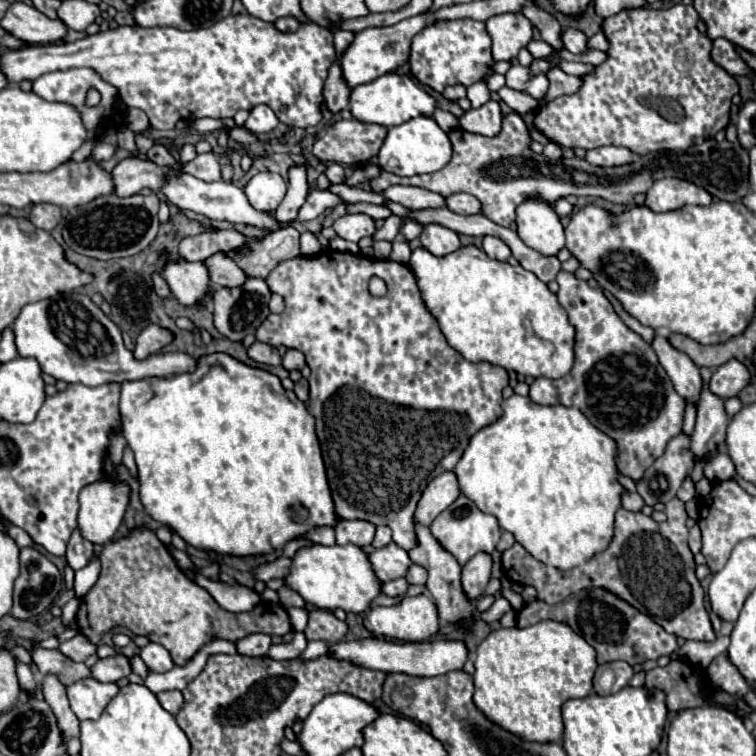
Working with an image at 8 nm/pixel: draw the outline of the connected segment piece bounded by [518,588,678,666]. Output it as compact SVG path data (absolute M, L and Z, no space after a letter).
M590 588L576 592L558 604L532 600L518 612L518 626L526 628L536 624L538 620L548 620L548 618L558 622L568 622L572 630L576 630L576 634L580 634L598 652L598 664L624 660L630 666L634 666L634 664L642 664L644 660L670 656L678 648L674 634L668 634L652 618L638 612L628 602L620 600L618 596L614 596L604 588Z

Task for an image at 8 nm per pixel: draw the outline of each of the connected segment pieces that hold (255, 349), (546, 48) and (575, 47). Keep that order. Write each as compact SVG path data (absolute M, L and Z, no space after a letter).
M258 340L248 348L248 356L260 364L270 364L270 366L280 366L280 362L282 362L282 358L274 346L258 342Z
M532 40L526 48L532 54L534 59L546 57L552 52L552 47L544 41Z
M568 28L562 34L562 42L564 42L564 48L570 50L572 54L584 54L584 52L588 52L588 38L578 28Z

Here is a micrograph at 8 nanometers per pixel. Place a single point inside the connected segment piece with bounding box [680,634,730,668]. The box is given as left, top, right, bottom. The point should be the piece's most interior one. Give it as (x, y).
(702, 653)

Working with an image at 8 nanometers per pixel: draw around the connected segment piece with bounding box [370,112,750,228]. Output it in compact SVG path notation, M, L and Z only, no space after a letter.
M512 112L512 114L504 114L502 116L502 130L500 134L496 136L480 136L480 134L472 134L472 132L466 132L464 128L452 128L448 132L448 138L452 142L452 158L450 162L438 170L438 172L432 172L432 174L420 174L420 176L410 176L410 178L402 178L402 176L396 176L396 174L388 174L388 172L382 172L376 180L372 180L372 188L374 192L378 188L384 188L384 186L392 186L392 184L408 184L408 186L420 186L420 188L426 188L426 190L432 190L432 192L439 193L442 196L448 196L448 194L454 194L454 192L466 192L466 194L472 194L474 198L480 200L482 208L484 208L484 216L490 218L492 222L496 224L502 224L502 226L510 226L510 222L514 222L516 218L516 206L520 206L522 202L526 200L544 200L544 202L556 202L558 198L564 198L564 196L600 196L612 204L618 204L618 206L626 206L632 202L632 198L640 192L646 192L648 190L648 182L652 186L652 182L660 180L660 178L666 178L666 176L674 176L674 178L682 178L682 180L688 180L700 188L704 188L706 192L710 192L714 198L720 198L720 200L728 200L728 202L738 202L742 200L748 192L750 192L750 184L748 184L748 152L736 142L736 144L730 144L724 140L724 146L720 148L720 144L712 138L712 140L706 140L702 144L694 144L690 146L688 150L678 150L678 152L672 152L672 150L660 150L660 152L650 152L650 154L644 154L644 156L636 156L634 162L630 164L624 164L624 166L616 166L616 168L600 168L600 166L592 166L588 164L584 158L558 158L554 162L550 162L548 158L544 158L544 154L534 154L530 150L530 144L532 144L532 138L530 138L530 132L528 132L528 126L524 124L524 120Z

